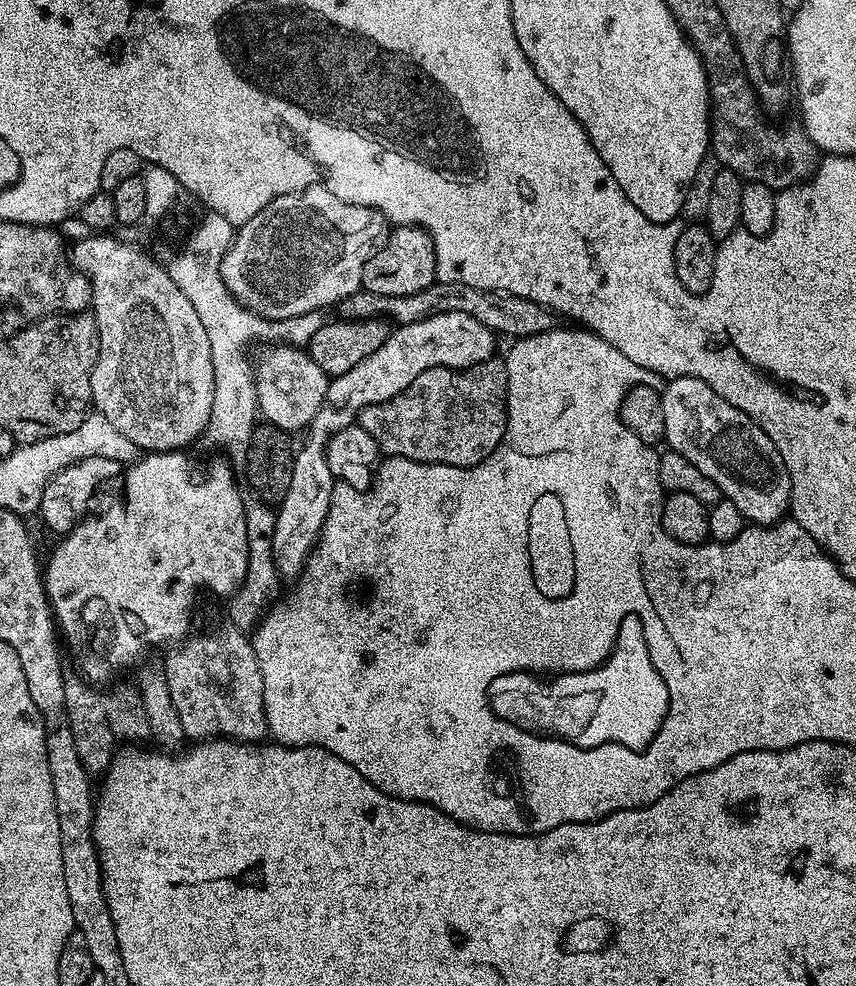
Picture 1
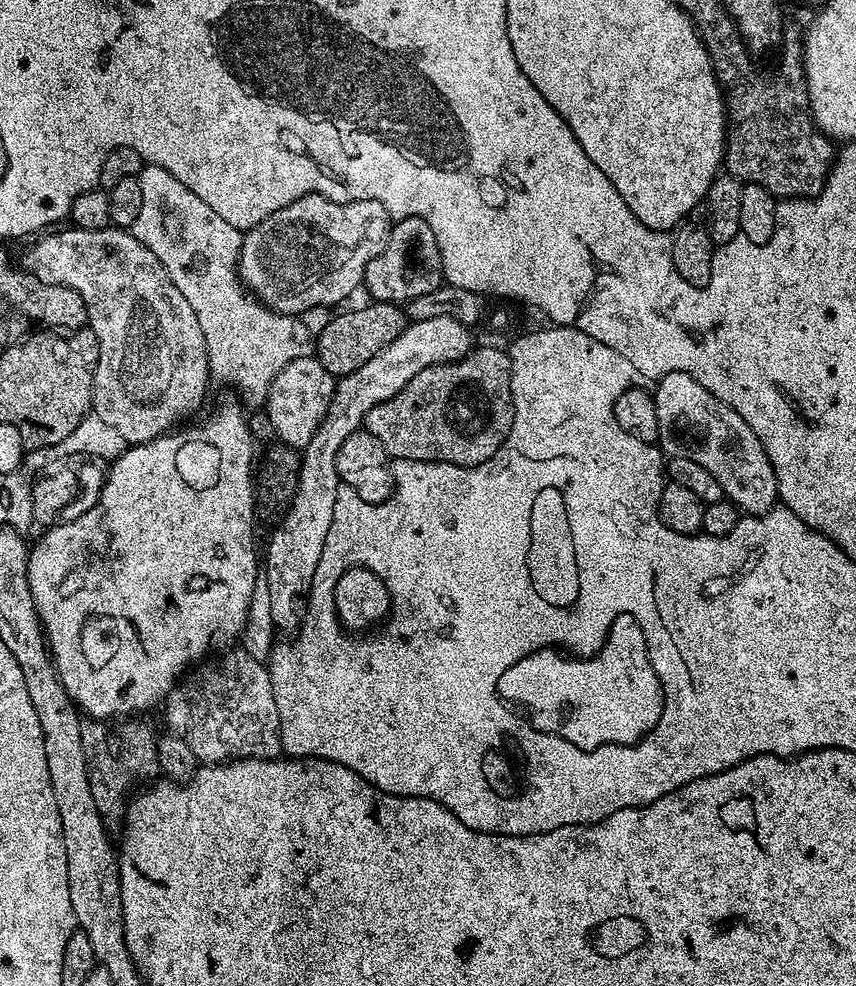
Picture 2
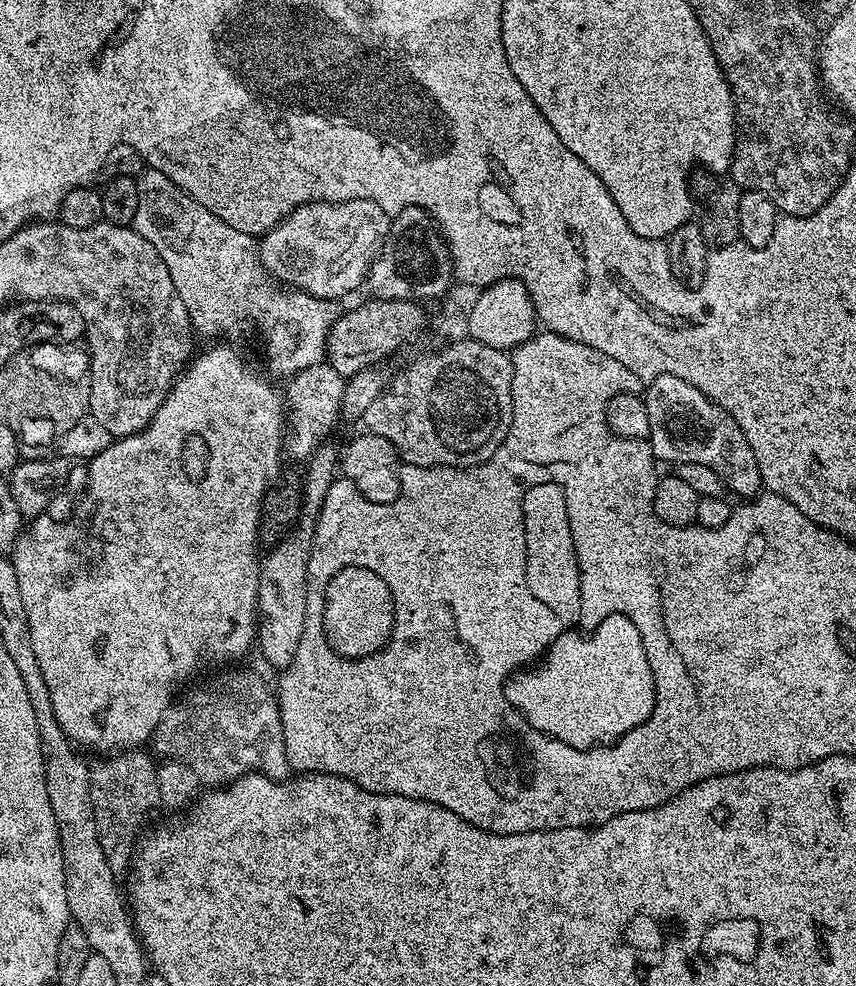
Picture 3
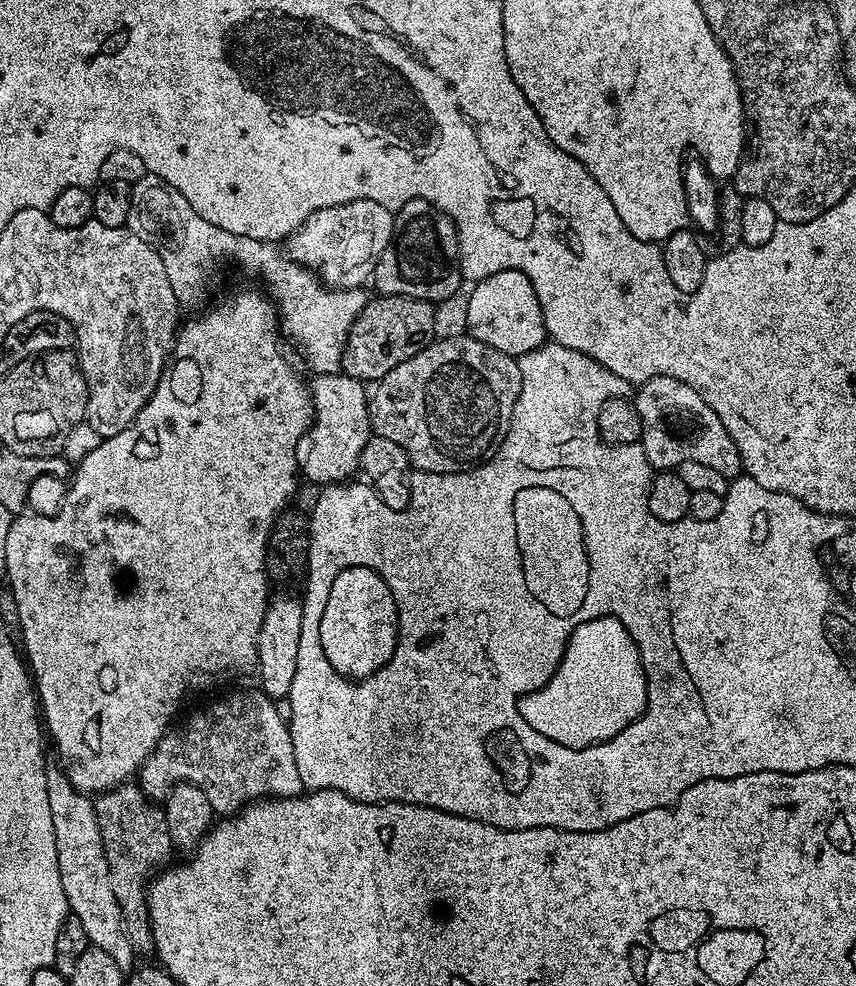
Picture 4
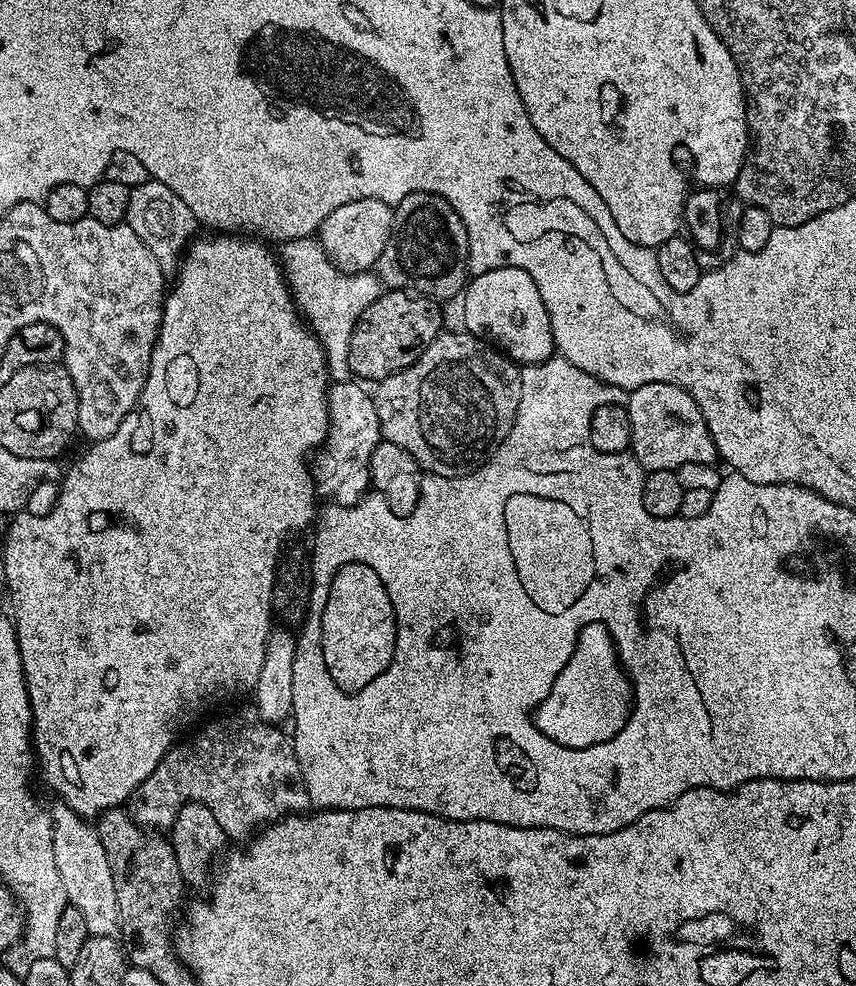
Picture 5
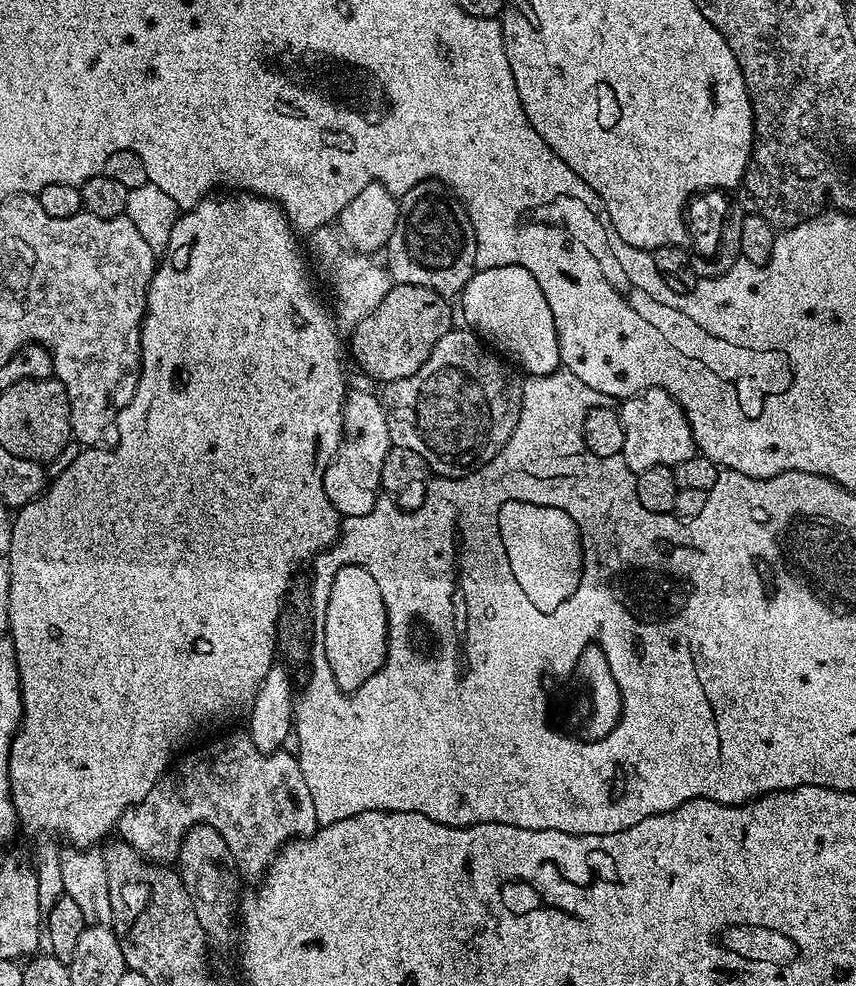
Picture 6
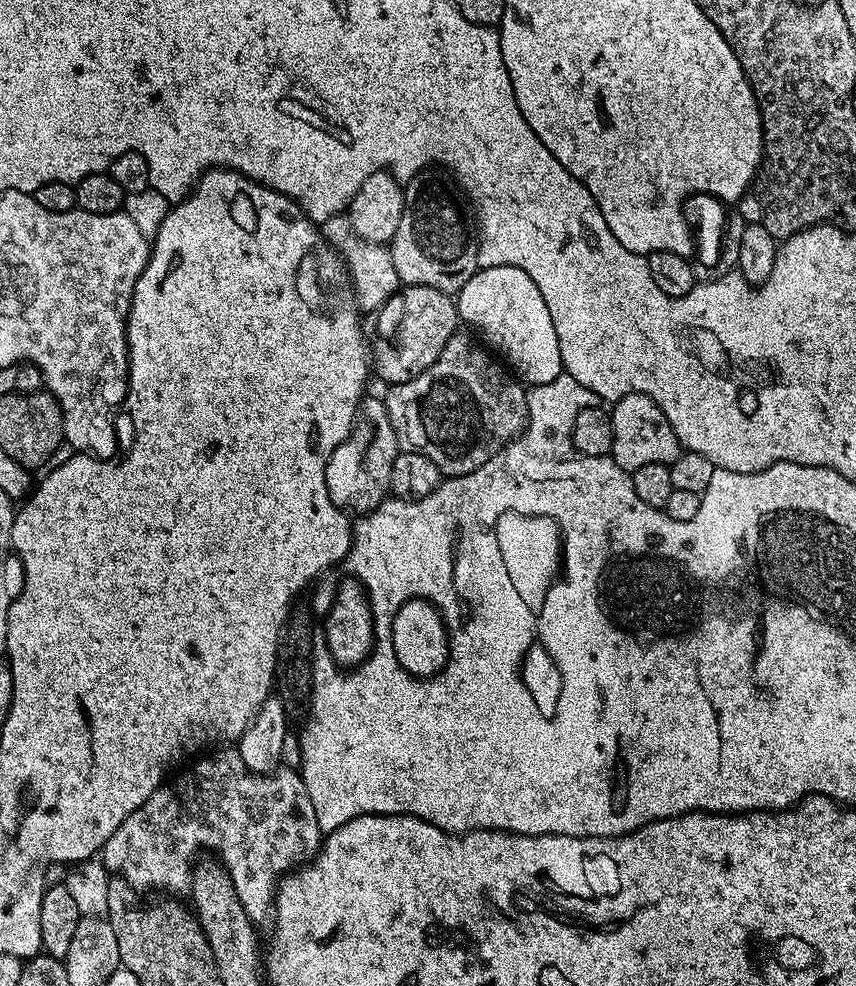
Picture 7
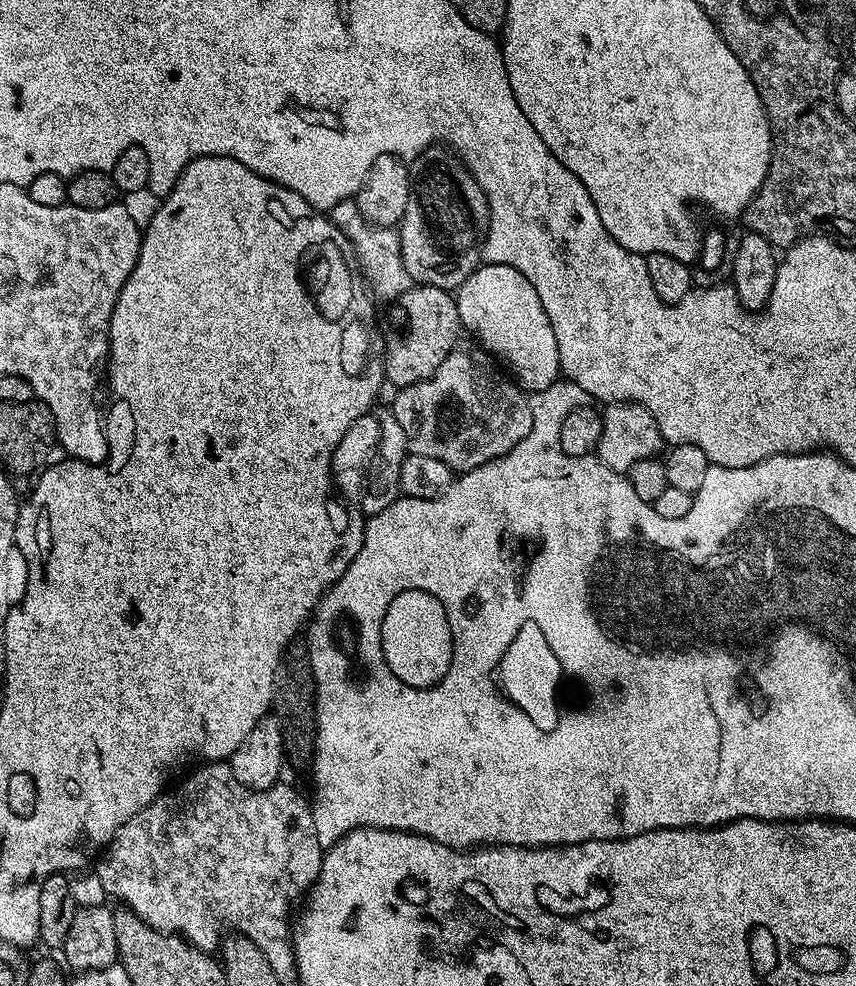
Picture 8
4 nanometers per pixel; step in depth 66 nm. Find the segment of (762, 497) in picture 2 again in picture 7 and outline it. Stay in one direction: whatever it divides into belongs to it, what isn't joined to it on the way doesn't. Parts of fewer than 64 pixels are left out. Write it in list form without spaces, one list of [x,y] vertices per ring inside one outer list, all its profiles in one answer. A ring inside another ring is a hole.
[[[631,392],[611,405],[612,450],[615,464],[622,466],[629,474],[638,470],[638,466],[651,464],[673,464],[682,451],[678,438],[662,410],[646,394]]]

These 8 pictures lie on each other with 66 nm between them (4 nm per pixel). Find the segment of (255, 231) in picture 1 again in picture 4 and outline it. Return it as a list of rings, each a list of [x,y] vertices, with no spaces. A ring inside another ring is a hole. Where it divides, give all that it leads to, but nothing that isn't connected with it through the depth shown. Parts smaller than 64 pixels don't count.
[[[355,200],[338,206],[330,206],[310,214],[298,230],[288,235],[286,251],[291,260],[298,262],[303,268],[315,272],[329,288],[364,288],[373,279],[376,264],[392,240],[393,213],[386,206],[378,206],[378,202]]]

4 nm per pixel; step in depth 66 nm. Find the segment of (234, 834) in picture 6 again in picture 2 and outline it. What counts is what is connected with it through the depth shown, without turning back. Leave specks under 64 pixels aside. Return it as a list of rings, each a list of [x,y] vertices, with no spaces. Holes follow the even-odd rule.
[[[232,650],[232,660],[225,660],[222,654],[217,655],[214,660],[213,664],[204,662],[192,670],[197,672],[189,671],[186,676],[188,684],[181,683],[168,691],[162,704],[164,720],[168,723],[167,731],[173,736],[182,738],[182,742],[186,742],[190,750],[194,750],[197,761],[205,765],[246,758],[270,760],[279,757],[282,752],[280,719],[278,705],[274,703],[274,686],[270,682],[267,667],[259,664],[243,650]]]

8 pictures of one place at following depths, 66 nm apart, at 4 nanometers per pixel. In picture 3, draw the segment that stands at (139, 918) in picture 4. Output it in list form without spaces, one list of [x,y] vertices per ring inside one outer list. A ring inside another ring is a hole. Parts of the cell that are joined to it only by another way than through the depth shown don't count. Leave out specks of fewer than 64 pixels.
[[[125,750],[97,759],[100,761],[91,765],[88,774],[92,783],[90,802],[94,802],[94,826],[98,826],[98,842],[102,842],[102,854],[106,854],[106,862],[110,862],[110,870],[117,878],[123,877],[129,871],[138,841],[146,828],[144,823],[160,804],[156,777],[158,764],[145,752]]]

